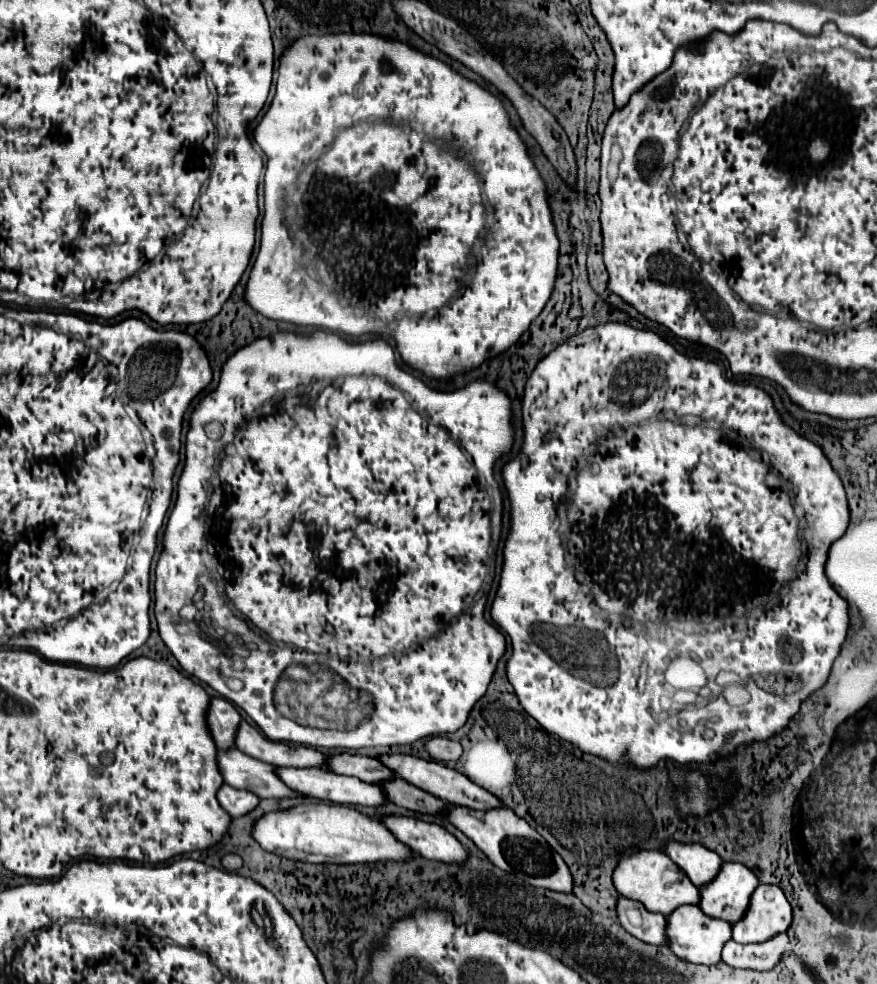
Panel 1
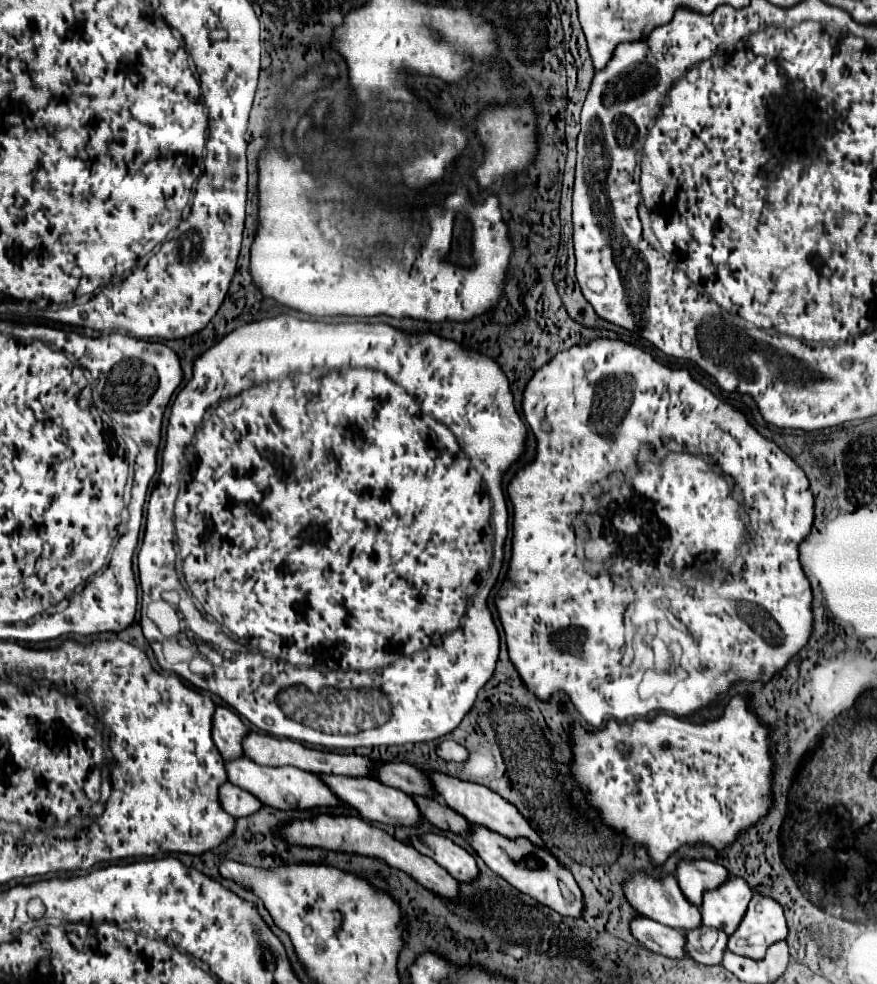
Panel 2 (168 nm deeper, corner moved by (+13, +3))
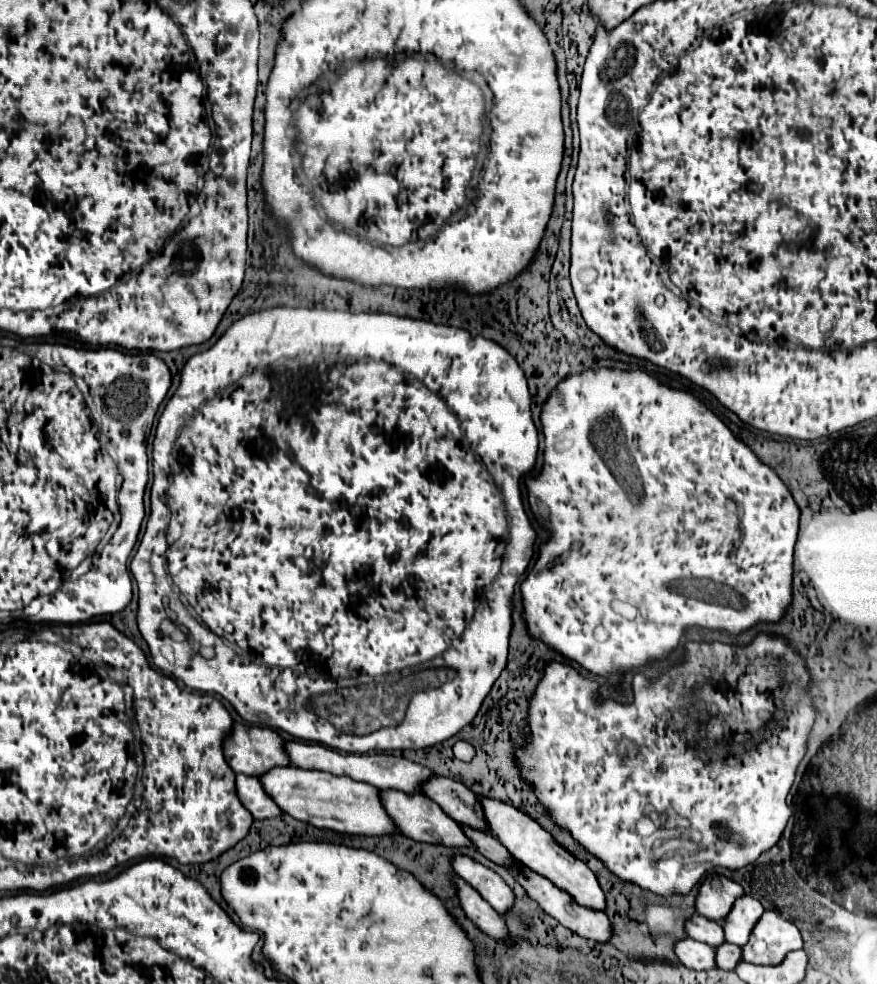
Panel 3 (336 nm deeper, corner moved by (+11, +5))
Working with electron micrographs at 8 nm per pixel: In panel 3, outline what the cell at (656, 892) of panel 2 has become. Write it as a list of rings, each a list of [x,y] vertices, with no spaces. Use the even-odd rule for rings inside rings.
[[[693,915],[693,919],[689,919],[689,925],[685,925],[685,933],[711,947],[717,947],[725,941],[721,925],[717,921],[705,919],[703,915]]]

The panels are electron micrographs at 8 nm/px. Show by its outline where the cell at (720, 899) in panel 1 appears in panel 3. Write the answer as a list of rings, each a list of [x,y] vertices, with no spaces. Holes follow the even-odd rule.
[[[743,895],[741,899],[737,899],[737,903],[733,903],[733,911],[729,911],[729,917],[721,921],[721,927],[725,931],[725,941],[743,947],[749,939],[753,925],[759,921],[761,913],[763,913],[763,907],[757,899],[749,895]]]

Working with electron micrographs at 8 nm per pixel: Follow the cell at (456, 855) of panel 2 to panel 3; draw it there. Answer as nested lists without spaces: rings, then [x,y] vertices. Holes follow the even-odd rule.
[[[453,855],[451,859],[453,871],[465,879],[471,887],[479,891],[479,895],[497,911],[503,913],[513,905],[513,891],[511,887],[489,867],[481,865],[479,861],[467,855]]]

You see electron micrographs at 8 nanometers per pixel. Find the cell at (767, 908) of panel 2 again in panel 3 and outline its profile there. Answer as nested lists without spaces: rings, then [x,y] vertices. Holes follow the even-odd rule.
[[[765,911],[761,915],[761,919],[757,921],[757,925],[753,927],[749,943],[743,947],[743,961],[755,963],[755,965],[777,965],[785,959],[785,955],[789,951],[795,951],[795,949],[801,949],[801,947],[803,947],[803,941],[801,941],[799,929],[791,921],[779,917],[777,913]]]

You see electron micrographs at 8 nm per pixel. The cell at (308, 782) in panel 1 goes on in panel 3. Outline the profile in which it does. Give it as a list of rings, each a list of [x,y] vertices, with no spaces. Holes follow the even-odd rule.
[[[379,791],[379,795],[381,795],[381,803],[383,803],[387,815],[393,819],[393,823],[397,825],[397,829],[403,835],[407,835],[415,841],[443,843],[447,847],[467,847],[467,845],[471,845],[471,841],[461,831],[459,823],[453,821],[449,815],[445,815],[443,809],[435,801],[425,797],[423,793],[405,795],[403,791]]]

